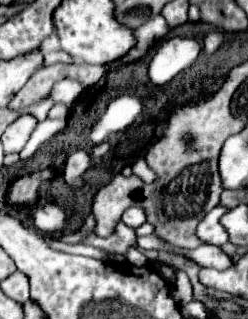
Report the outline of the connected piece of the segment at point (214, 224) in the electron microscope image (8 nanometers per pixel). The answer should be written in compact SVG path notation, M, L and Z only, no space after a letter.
M216 206L212 212L206 214L206 218L198 224L198 238L206 244L214 244L214 246L222 246L224 242L228 242L228 232L226 228L220 224L220 218L228 212L230 208L226 206Z

